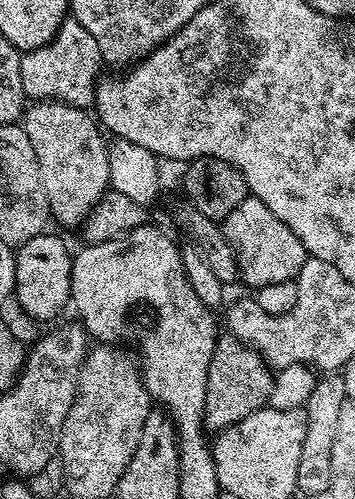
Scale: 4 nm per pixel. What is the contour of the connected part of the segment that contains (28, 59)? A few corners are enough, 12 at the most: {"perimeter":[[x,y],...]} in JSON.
{"perimeter":[[74,19],[19,58],[28,98],[90,110],[101,76]]}

